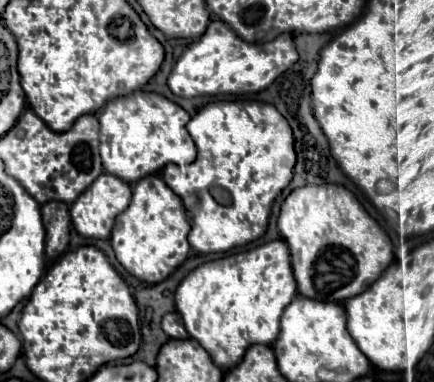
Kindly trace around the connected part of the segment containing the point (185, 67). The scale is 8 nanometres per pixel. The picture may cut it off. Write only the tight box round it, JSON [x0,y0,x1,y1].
[168,19,298,97]

